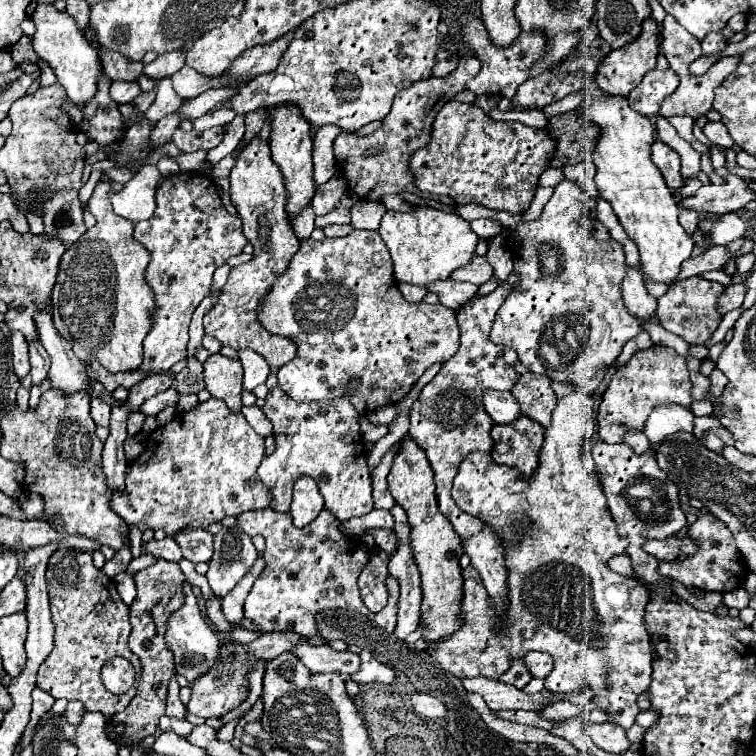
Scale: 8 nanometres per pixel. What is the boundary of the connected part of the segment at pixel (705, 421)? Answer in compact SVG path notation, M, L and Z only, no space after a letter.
M713 415L707 417L695 417L695 429L693 435L711 451L721 453L725 443L733 443L733 437L725 427L721 427L719 419Z

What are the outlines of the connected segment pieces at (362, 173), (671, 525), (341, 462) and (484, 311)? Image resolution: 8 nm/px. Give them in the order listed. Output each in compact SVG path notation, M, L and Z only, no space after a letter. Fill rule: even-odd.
M475 55L461 57L457 63L457 69L451 71L447 77L431 77L425 81L417 81L411 87L397 93L393 107L391 107L391 113L383 119L381 127L375 133L365 135L365 137L359 137L355 133L341 133L333 141L333 153L335 153L335 159L337 159L341 173L349 181L349 189L353 193L357 193L363 201L379 201L387 193L411 191L419 197L433 199L441 205L455 205L451 197L437 197L437 195L429 195L429 193L419 191L415 187L415 177L411 173L409 159L417 149L427 147L427 143L431 139L431 127L433 127L435 115L441 111L441 107L447 101L453 99L455 93L465 89L465 83L469 79L473 79L479 73L479 69L481 69L481 61ZM369 147L379 147L381 153L369 157L367 155Z
M599 441L597 445L591 447L591 457L593 457L593 463L595 463L595 473L599 475L599 481L601 481L601 489L605 493L605 497L607 497L609 511L611 511L613 519L617 521L617 531L619 531L621 537L629 539L627 555L633 561L633 569L635 569L637 577L643 579L643 581L649 581L649 583L653 583L653 581L667 581L667 583L671 583L671 579L663 579L657 573L659 561L653 559L651 555L645 555L641 545L645 541L649 541L649 539L667 539L669 535L675 535L677 531L681 531L687 525L685 513L679 509L679 487L673 485L669 481L669 477L659 469L659 465L655 461L655 451L649 451L645 455L633 455L631 447L625 445L625 443L609 445L609 443Z
M352 381L349 393L333 401L309 401L309 403L297 403L293 401L285 391L279 387L271 389L269 395L265 397L263 413L267 419L273 423L273 435L277 441L277 449L273 455L265 457L257 469L257 475L269 487L272 495L270 508L273 511L288 512L292 502L293 481L299 475L307 475L317 481L319 493L325 499L325 507L343 523L353 517L361 517L373 509L373 499L371 499L371 477L369 477L369 467L365 459L365 449L363 449L363 437L359 431L359 413L353 409L349 403L349 395L353 393L358 381Z
M509 275L509 279L499 285L493 293L487 297L473 297L465 307L457 311L459 321L459 333L461 333L461 347L459 351L441 367L441 371L435 375L431 383L423 387L419 397L411 405L411 427L409 437L425 451L427 461L435 473L435 485L437 485L437 503L439 511L451 521L453 529L459 533L459 537L467 539L481 531L483 523L475 519L473 515L467 515L459 511L459 507L451 499L451 487L453 479L457 475L457 467L461 465L461 459L473 451L491 451L493 439L491 439L491 427L493 419L485 413L481 395L485 389L499 389L499 391L511 391L517 383L517 373L513 369L513 363L517 361L517 353L509 347L495 345L489 341L489 331L493 327L493 319L505 297L509 295L511 287L517 283L517 275Z

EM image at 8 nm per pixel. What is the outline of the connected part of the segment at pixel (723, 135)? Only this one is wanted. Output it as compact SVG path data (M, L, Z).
M707 123L703 127L703 133L705 133L705 137L711 143L715 143L719 147L731 147L733 145L733 139L729 137L729 133L727 133L727 129L725 129L723 123Z

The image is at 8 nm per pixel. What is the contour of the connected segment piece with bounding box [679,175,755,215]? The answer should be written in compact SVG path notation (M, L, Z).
M727 175L723 185L701 185L693 197L685 197L679 201L679 207L693 209L697 213L715 213L725 215L731 211L739 211L745 203L753 201L755 195L745 189L751 179L743 179L737 175Z

